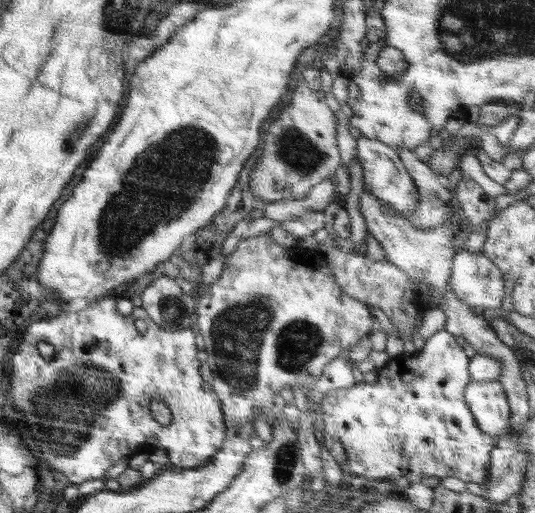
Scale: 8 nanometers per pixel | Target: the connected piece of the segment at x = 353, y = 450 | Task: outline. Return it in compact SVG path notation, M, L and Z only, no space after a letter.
M441 330L425 340L425 345L422 350L410 356L398 354L391 358L388 363L378 371L379 378L374 384L367 384L363 381L357 383L355 386L330 391L324 395L320 403L320 407L322 407L322 412L324 413L323 444L337 462L342 462L340 466L344 468L344 480L350 484L350 486L346 486L346 488L350 488L350 492L354 492L354 488L364 486L364 482L356 482L356 480L354 480L356 476L362 476L362 478L366 478L366 480L380 480L380 478L386 478L386 476L410 476L410 480L416 482L422 482L423 475L437 476L440 480L454 476L454 478L460 478L460 480L466 483L476 482L484 486L489 476L491 450L495 447L497 438L488 433L484 433L484 431L478 428L474 414L472 414L470 407L466 404L465 389L471 382L468 373L469 362L470 359L466 353L464 353L464 349L456 343L455 334Z

